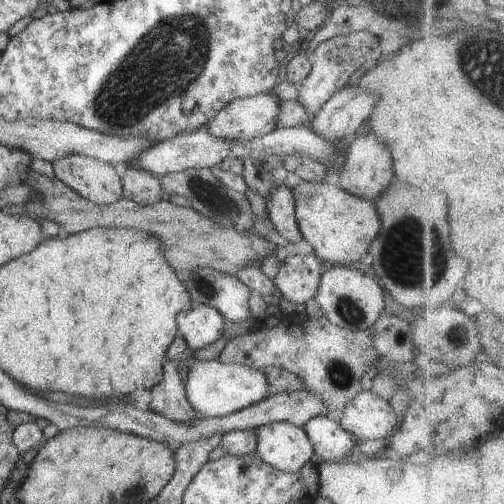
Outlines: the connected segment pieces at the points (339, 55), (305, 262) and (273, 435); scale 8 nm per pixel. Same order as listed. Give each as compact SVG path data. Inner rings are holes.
M365 30L348 36L336 36L323 42L312 55L310 74L299 87L298 102L306 106L306 112L316 115L324 104L338 91L346 87L354 72L362 68L362 76L380 62L380 38Z
M314 254L281 259L273 282L288 301L306 304L315 299L321 282L320 260Z
M273 422L255 429L258 456L287 473L300 470L315 453L312 441L301 426Z

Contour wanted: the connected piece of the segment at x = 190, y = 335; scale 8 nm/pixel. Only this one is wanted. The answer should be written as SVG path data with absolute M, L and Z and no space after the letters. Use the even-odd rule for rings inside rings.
M199 305L177 315L178 335L186 340L191 350L211 347L224 335L226 325L218 310L207 305Z

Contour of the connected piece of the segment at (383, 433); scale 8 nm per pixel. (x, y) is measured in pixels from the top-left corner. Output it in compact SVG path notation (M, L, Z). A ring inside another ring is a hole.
M360 391L352 400L345 404L338 422L344 430L347 430L356 440L366 442L377 438L386 438L398 426L401 419L401 405L398 402L390 402L369 391Z

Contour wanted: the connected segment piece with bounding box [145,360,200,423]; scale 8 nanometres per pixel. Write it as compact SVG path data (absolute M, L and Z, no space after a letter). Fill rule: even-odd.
M169 360L164 364L162 381L150 389L152 399L145 408L170 420L187 423L200 414L188 400L185 382L178 371L179 363L180 360Z

